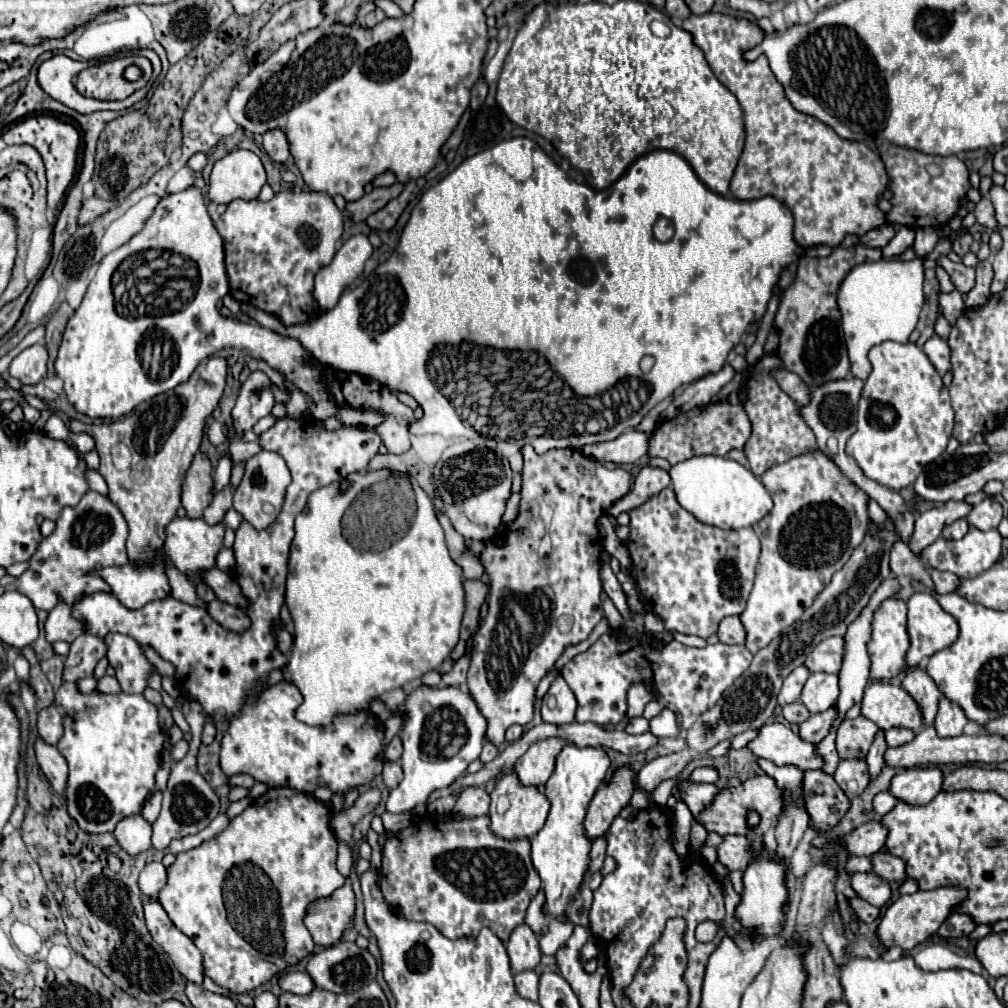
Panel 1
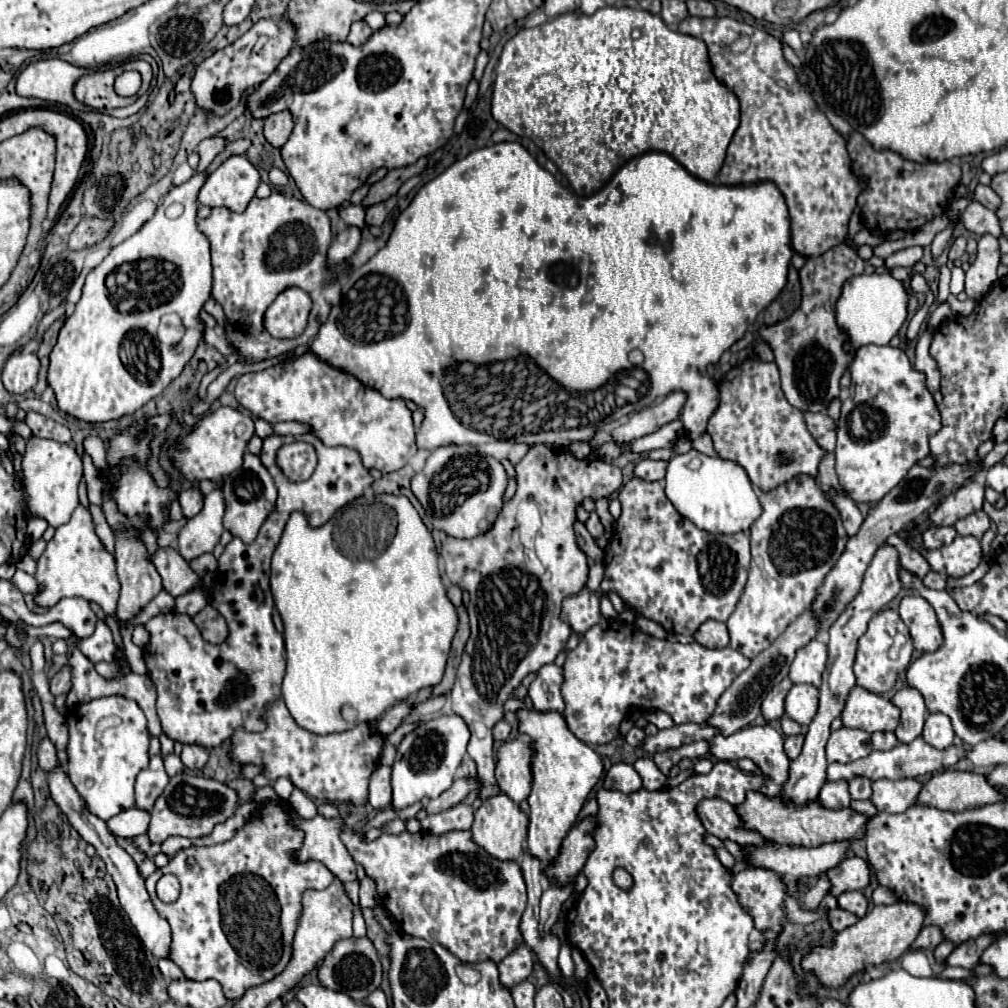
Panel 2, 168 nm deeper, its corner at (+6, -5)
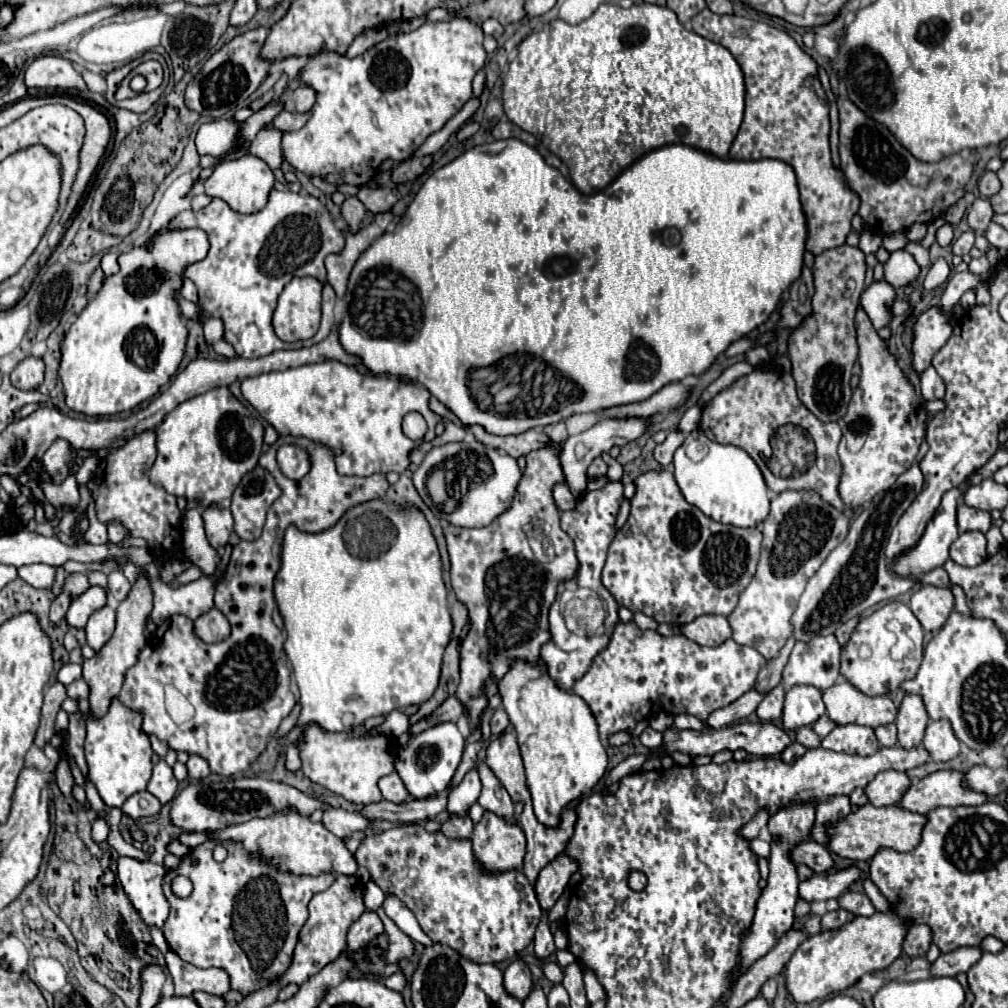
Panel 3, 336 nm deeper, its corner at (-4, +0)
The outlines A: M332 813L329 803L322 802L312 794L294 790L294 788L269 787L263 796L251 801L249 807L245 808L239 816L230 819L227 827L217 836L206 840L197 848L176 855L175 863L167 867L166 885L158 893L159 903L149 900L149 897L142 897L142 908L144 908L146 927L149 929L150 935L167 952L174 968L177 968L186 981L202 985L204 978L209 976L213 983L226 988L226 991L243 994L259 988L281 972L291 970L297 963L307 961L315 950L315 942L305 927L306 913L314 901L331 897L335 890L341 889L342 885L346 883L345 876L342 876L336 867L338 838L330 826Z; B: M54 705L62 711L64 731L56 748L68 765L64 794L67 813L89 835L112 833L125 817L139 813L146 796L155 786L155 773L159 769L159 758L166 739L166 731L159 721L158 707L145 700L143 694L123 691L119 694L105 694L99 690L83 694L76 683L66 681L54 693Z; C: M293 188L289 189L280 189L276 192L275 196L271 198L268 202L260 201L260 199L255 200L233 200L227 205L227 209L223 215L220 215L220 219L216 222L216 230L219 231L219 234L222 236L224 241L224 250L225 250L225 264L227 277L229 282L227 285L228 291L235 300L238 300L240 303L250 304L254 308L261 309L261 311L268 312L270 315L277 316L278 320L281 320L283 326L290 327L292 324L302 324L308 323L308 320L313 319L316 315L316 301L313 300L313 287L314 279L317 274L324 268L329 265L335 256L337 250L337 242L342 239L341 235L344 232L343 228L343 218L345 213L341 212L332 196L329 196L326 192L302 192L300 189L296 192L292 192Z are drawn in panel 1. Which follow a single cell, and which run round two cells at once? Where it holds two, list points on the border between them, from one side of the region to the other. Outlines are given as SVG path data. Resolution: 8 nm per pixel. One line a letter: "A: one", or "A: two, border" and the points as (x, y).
A: two, border (160, 902), (160, 906), (168, 918), (192, 941), (200, 952), (206, 976)
B: one
C: one

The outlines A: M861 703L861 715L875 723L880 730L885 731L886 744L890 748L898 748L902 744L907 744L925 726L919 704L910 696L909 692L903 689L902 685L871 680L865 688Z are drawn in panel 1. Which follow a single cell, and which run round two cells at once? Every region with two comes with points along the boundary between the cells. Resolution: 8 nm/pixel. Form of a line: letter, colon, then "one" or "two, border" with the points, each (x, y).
A: two, border (885, 731), (890, 727), (901, 726), (908, 727), (915, 735)

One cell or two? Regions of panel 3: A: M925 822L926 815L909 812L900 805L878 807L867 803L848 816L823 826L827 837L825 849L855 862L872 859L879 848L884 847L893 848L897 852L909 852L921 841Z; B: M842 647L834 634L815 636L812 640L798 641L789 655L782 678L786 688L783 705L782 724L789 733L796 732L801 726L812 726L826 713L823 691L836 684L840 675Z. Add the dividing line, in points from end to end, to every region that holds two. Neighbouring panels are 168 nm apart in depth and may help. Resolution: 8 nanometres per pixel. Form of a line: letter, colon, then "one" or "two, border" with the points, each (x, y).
A: one
B: two, border (786, 689), (792, 685), (804, 683), (818, 687), (822, 691)

